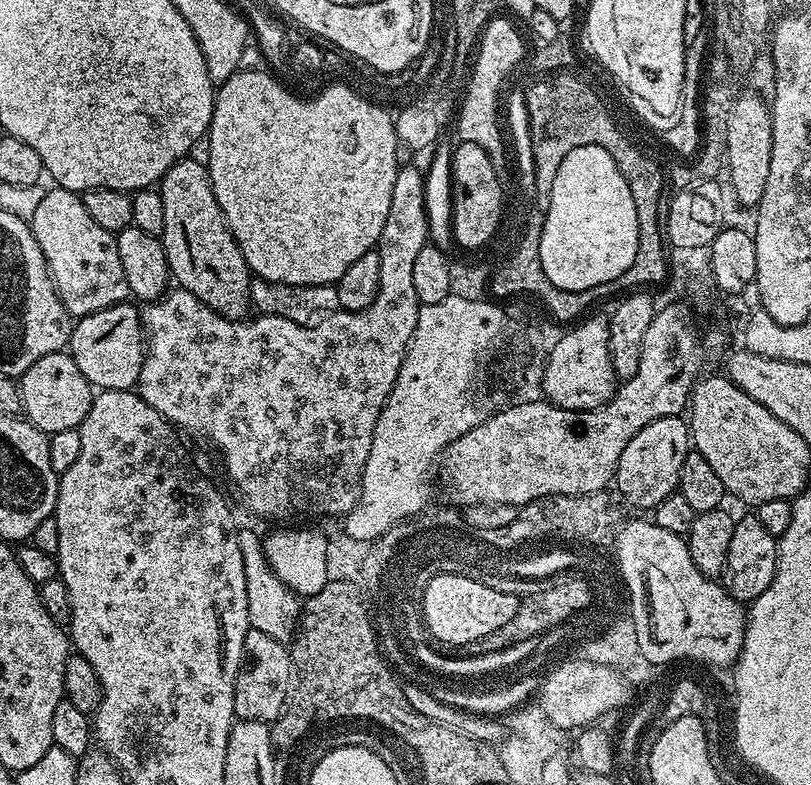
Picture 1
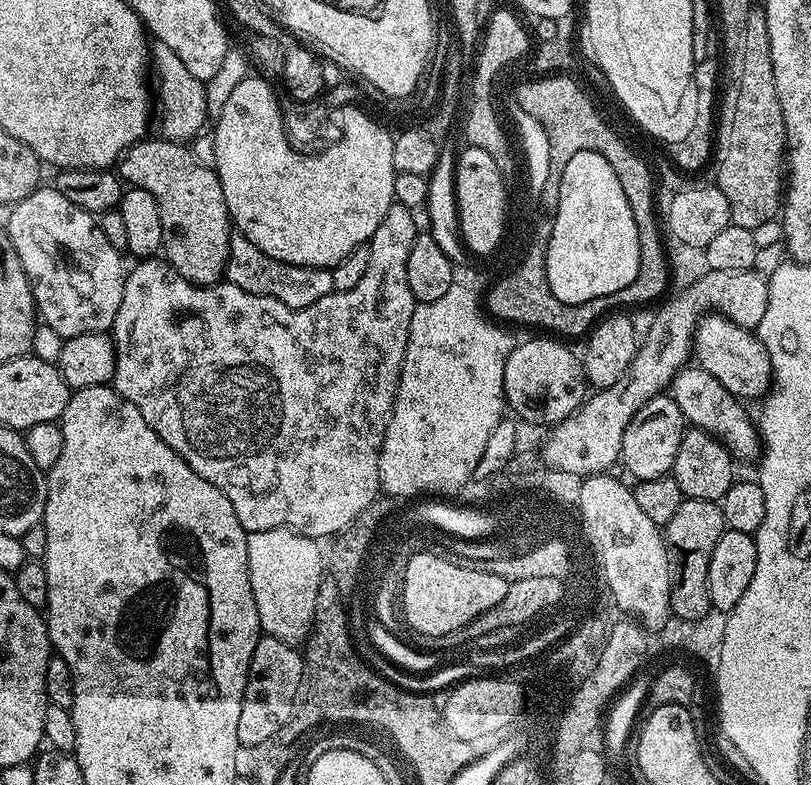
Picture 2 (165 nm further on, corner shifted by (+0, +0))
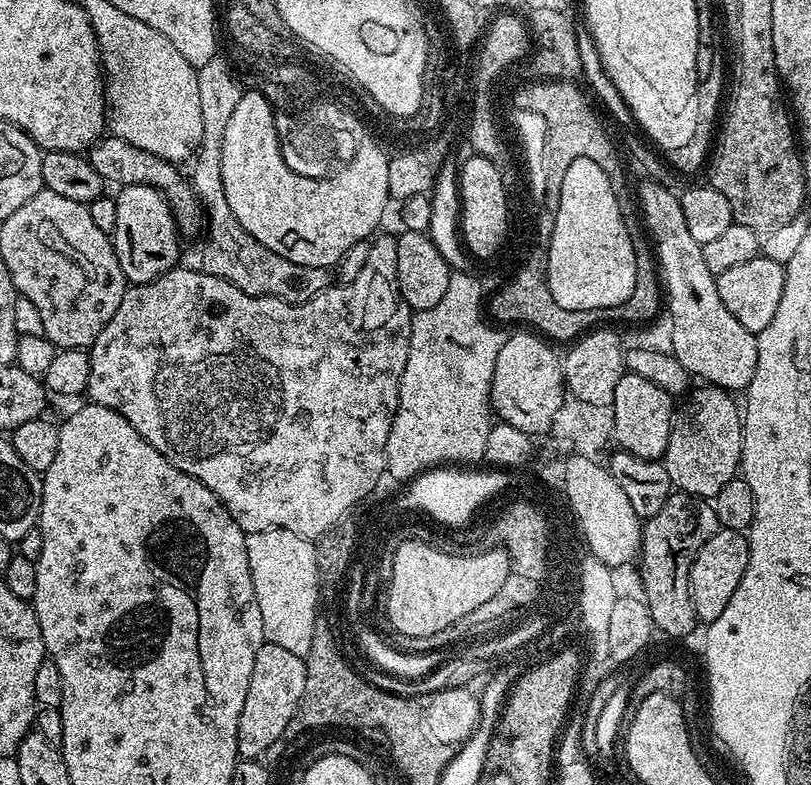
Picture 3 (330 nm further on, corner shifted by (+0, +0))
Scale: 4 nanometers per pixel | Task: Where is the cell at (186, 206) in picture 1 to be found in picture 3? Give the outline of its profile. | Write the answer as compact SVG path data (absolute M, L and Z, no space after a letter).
M108 134L96 141L86 152L88 160L98 170L98 174L109 185L123 186L126 184L141 184L157 188L158 191L168 201L170 210L176 219L176 226L180 229L181 237L188 236L199 237L206 228L206 213L204 205L200 203L200 197L196 195L192 188L191 179L179 172L181 170L175 163L167 161L166 158L160 158L156 154L150 154L147 150L138 149L130 142L122 138Z

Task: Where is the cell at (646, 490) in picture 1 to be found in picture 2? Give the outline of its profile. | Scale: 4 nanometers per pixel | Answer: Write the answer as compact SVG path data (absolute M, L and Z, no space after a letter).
M661 394L650 398L650 402L646 402L646 406L642 406L634 418L630 418L626 434L622 434L620 460L625 470L633 476L633 481L669 475L674 466L674 458L678 458L678 446L682 446L685 431L684 415L682 410L678 410L678 402L674 402L671 395Z

